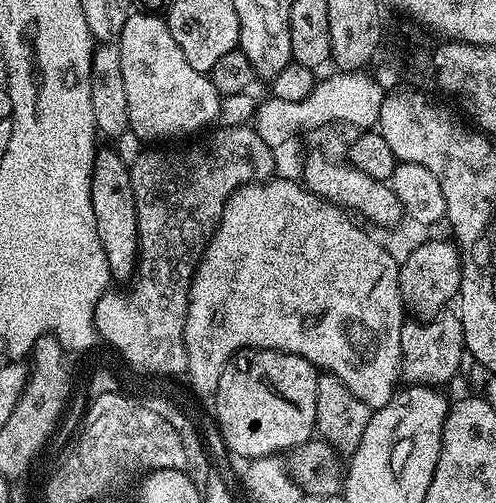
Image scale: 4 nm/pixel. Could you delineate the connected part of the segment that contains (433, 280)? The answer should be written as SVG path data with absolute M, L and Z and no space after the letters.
M450 238L431 239L420 247L415 247L407 256L402 256L399 265L399 288L404 308L411 311L416 320L426 321L435 318L444 310L447 302L459 294L463 276L463 256Z

